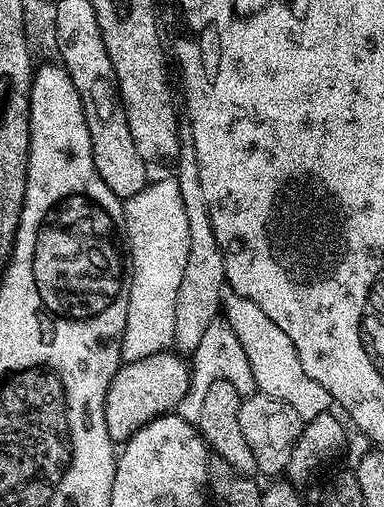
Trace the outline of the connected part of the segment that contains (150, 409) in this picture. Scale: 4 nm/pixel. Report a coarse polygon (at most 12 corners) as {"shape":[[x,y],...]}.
{"shape":[[171,349],[124,362],[105,397],[122,445],[189,389],[188,360]]}

